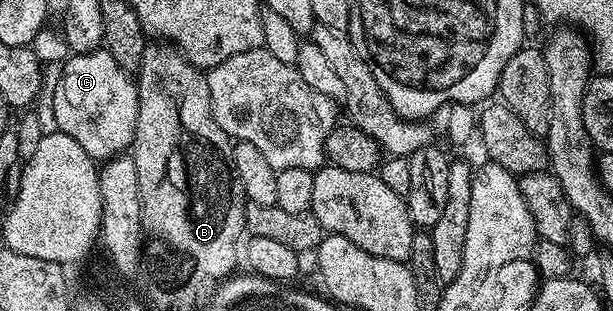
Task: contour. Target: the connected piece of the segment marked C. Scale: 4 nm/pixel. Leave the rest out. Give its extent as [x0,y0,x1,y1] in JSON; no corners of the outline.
[53,48,137,159]

